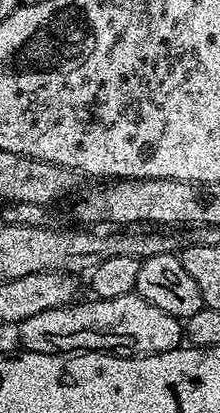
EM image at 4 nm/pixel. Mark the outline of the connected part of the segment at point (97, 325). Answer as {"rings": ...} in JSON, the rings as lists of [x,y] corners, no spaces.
{"rings":[[[134,293],[112,299],[92,298],[91,303],[76,301],[66,307],[45,309],[45,313],[33,313],[17,324],[19,347],[33,353],[82,353],[84,351],[105,351],[108,353],[134,353],[135,355],[156,355],[171,351],[185,339],[185,327],[165,309],[149,305],[149,301]]]}

